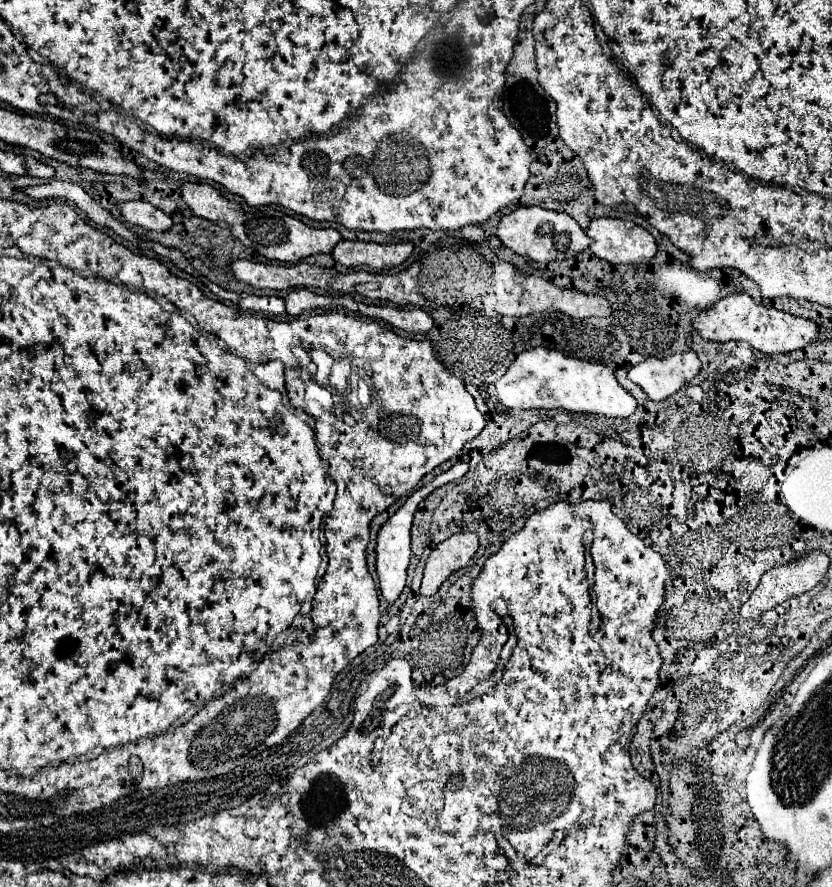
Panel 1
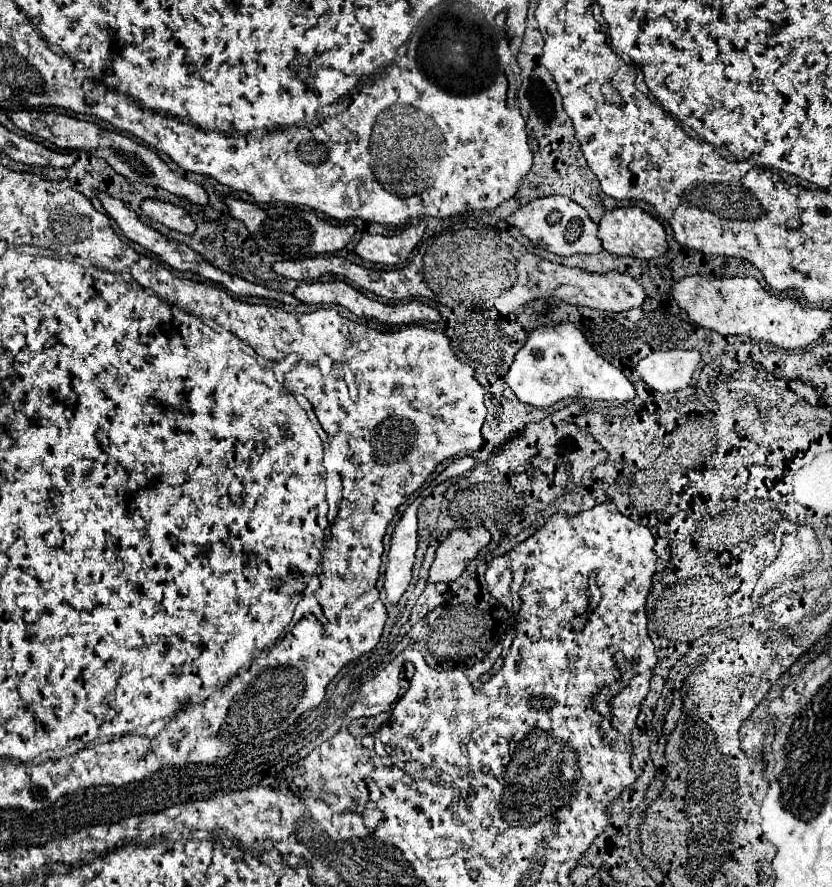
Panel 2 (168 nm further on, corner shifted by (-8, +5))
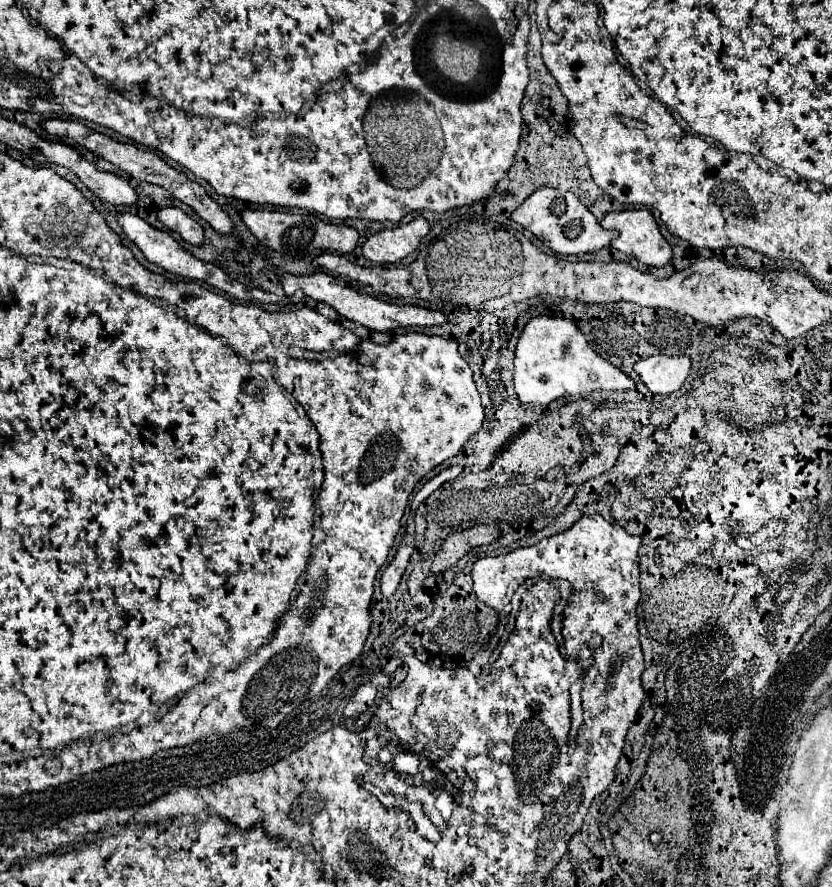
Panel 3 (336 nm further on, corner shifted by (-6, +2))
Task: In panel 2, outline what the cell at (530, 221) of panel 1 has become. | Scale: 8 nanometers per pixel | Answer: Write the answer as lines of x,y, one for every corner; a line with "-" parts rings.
552,195
552,197
538,197
528,205
514,211
508,219
510,225
518,227
532,243
548,249
554,255
576,255
576,253
600,253
602,243
598,239
598,225
588,217
586,209
578,203
570,201
568,197

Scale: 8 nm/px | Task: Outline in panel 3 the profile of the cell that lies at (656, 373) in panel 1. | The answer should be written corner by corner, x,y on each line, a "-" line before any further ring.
650,356
634,364
640,380
652,394
672,394
690,376
692,362
688,356

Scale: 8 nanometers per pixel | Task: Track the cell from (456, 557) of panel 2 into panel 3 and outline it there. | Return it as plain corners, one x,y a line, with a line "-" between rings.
474,526
448,536
432,562
432,574
434,576
444,574
448,568
456,566
456,562
464,558
472,548
482,544
492,544
498,536
500,530
496,526

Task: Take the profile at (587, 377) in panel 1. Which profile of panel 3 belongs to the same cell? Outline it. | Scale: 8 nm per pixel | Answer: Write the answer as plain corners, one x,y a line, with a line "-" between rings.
536,316
522,330
518,346
516,346
514,386
516,386
516,394
518,394
520,402
548,406
552,400
562,398
566,394
588,394
594,390
630,390
636,384
622,370
618,370
616,366
612,366
610,362
600,358
592,348
588,348
584,334
578,330
578,326
572,320
556,318
556,316

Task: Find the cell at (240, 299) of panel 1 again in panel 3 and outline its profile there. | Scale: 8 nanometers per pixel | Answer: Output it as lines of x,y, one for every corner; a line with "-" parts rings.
122,212
122,214
116,214
116,220
118,220
118,224
122,226
124,234
142,250
144,258
150,260
152,264
164,268
166,272
184,276
184,278
202,280
202,282
206,282
206,284
210,284
210,286
214,286
214,288
218,288
218,290
222,290
222,292
226,292
226,294
238,298
238,300
252,302
252,294
250,294
250,290
248,290
246,286
242,286
240,282
232,280
222,268
218,268
218,266
214,266
214,264
208,264
208,262
202,262
202,260
194,258
194,256
192,256
190,252
186,252
186,250
184,250
168,232
150,226
148,222
144,222
144,220
142,220
140,216
136,216
136,214
126,214
126,212

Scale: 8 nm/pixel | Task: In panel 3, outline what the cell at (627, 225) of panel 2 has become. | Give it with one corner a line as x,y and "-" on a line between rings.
642,208
642,210
620,210
620,212
608,212
604,216
604,220
600,222
602,228
606,230
618,230
618,238
610,242
612,248
624,252
630,258
636,258
638,262
646,264
646,266
664,266
670,262
672,258
672,248
670,244
664,240
664,236
660,234
660,226
656,224
654,216
650,210

